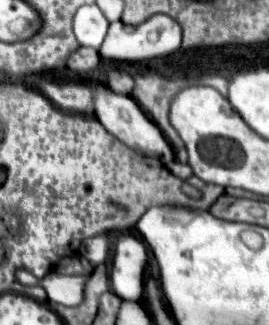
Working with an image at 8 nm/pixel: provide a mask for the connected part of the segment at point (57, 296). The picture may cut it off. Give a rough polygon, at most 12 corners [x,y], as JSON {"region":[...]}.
{"region":[[48,273],[42,287],[50,303],[78,305],[86,277]]}

